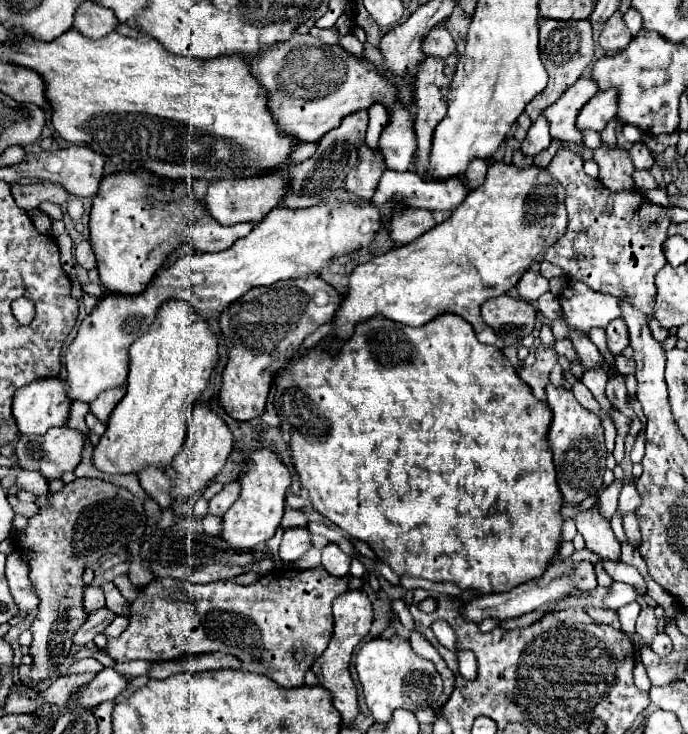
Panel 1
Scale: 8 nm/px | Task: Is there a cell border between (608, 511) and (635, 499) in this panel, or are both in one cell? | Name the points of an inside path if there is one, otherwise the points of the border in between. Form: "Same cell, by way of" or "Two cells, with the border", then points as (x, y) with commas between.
Two cells, with the border (616, 513), (618, 497), (624, 483)

